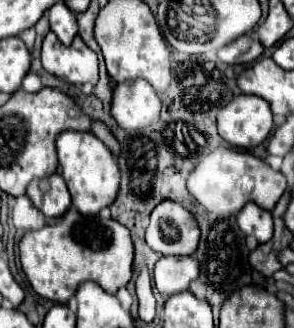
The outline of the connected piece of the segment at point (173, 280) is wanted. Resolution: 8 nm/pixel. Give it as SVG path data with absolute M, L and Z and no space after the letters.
M161 256L153 270L155 286L165 298L185 292L197 276L199 262L193 256Z

